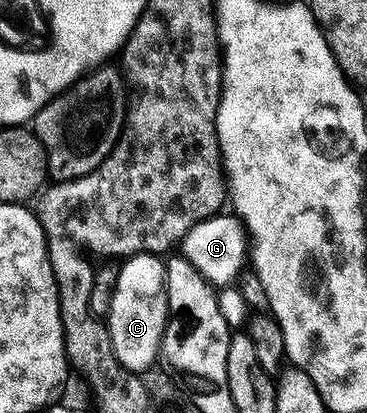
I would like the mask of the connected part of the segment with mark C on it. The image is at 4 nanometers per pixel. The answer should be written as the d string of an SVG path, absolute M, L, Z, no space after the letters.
M135 253L119 266L116 289L113 291L112 306L105 318L109 339L113 343L113 355L129 371L140 375L154 361L160 360L159 348L163 342L163 332L167 326L167 267L162 256L154 253Z

